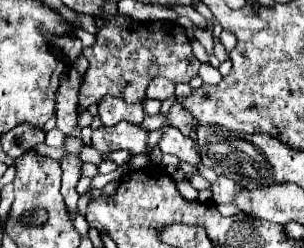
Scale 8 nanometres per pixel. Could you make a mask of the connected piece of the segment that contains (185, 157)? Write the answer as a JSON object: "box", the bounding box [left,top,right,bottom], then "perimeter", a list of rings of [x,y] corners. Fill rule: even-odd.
{"box":[159,127,201,165],"perimeter":[[[169,127],[165,131],[163,139],[159,141],[159,147],[163,153],[173,153],[185,163],[191,163],[191,165],[201,163],[201,155],[199,151],[195,151],[195,139],[185,137],[181,131],[175,131],[175,127]]]}

